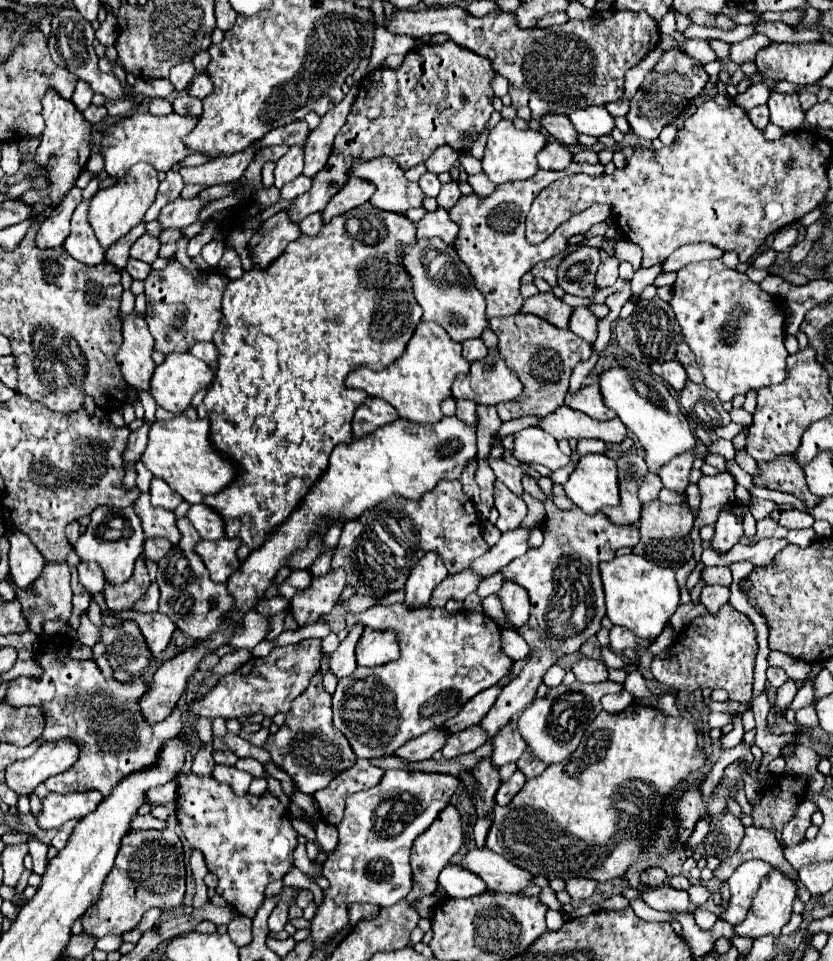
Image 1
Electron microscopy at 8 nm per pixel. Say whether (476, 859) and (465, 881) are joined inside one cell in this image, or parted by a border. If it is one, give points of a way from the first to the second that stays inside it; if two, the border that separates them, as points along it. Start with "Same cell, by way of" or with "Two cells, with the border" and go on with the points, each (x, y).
Two cells, with the border (460, 864), (461, 866), (468, 868), (471, 872), (477, 873), (477, 876), (480, 876), (485, 881), (485, 884), (487, 884), (488, 890)

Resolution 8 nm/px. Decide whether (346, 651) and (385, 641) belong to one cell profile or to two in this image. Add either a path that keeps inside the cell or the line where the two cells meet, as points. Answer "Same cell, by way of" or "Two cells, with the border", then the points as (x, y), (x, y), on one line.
Two cells, with the border (358, 667), (358, 664), (356, 663), (355, 650), (357, 642), (360, 640), (361, 634), (363, 633), (364, 626)

